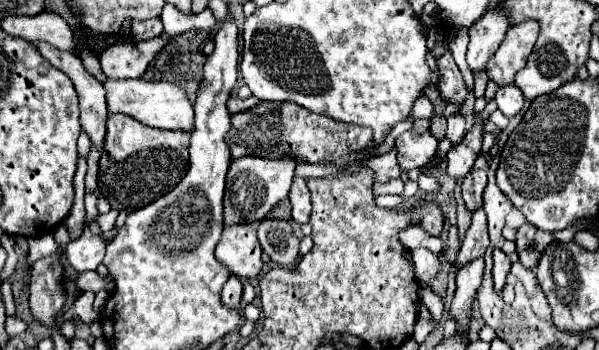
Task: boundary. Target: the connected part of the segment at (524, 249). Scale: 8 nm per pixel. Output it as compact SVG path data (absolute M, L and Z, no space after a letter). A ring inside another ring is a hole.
M526 222L522 228L518 228L518 238L516 238L520 262L526 268L534 268L536 260L540 258L540 252L544 252L544 248L552 240L554 240L554 236L550 232L544 232L544 230Z

